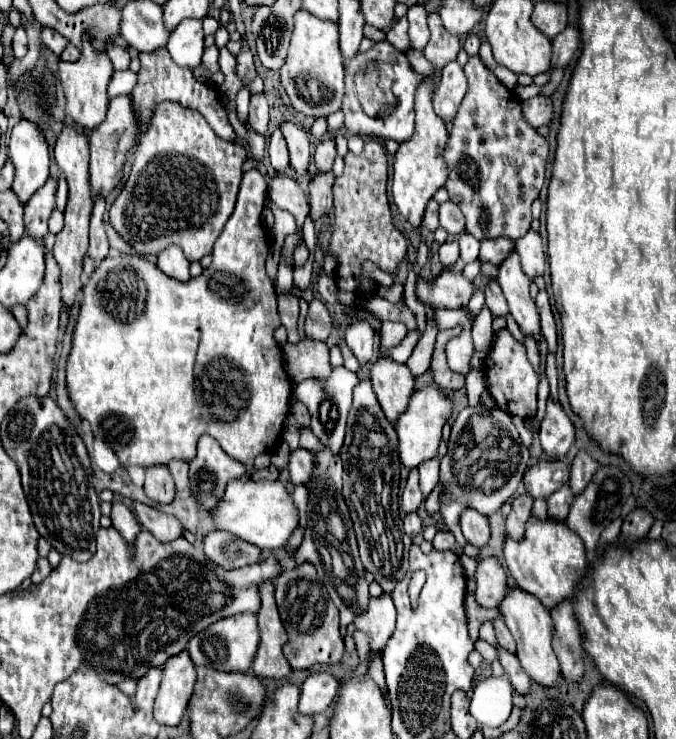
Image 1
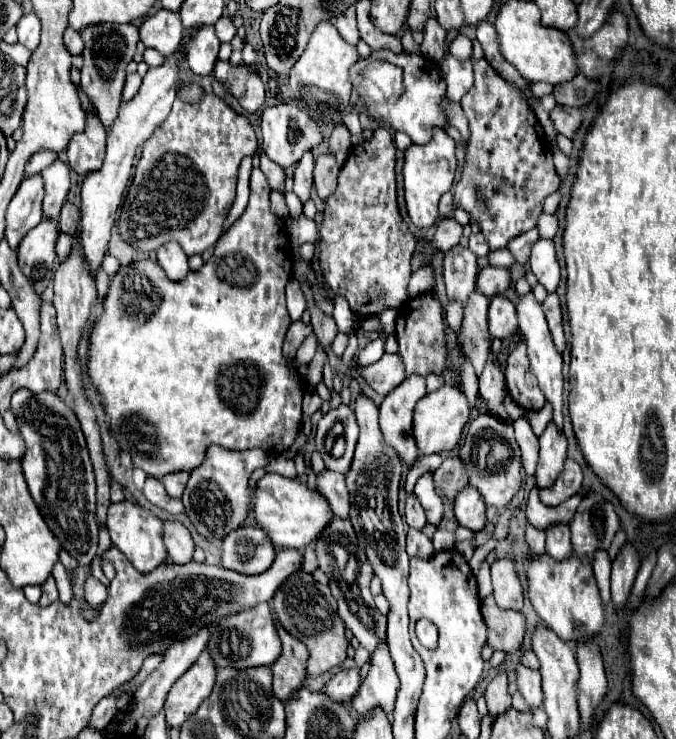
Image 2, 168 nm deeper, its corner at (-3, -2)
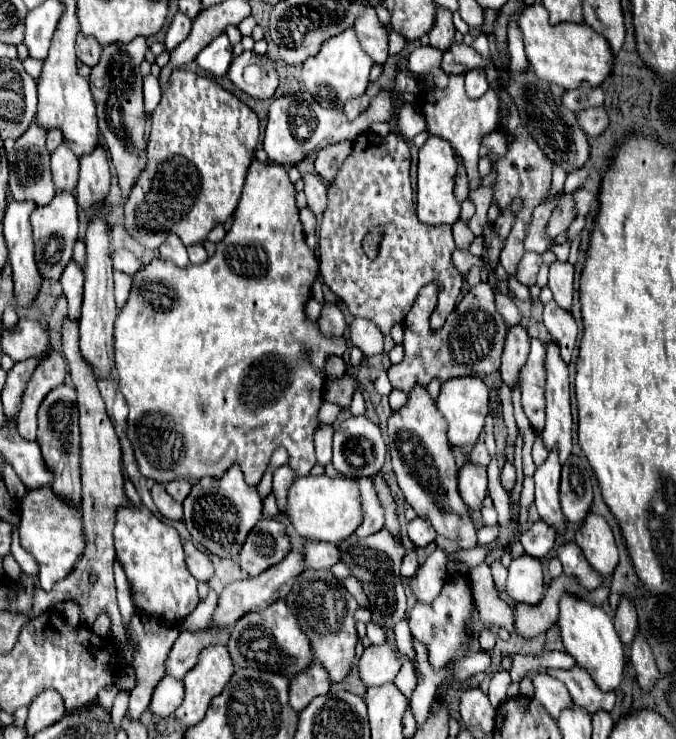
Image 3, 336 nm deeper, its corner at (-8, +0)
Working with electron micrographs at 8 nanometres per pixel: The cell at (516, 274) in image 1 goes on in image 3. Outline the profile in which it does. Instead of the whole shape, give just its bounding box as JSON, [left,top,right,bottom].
[542,343,572,463]

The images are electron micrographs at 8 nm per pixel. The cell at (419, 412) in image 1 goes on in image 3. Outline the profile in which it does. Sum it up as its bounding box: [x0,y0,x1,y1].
[436,377,490,447]

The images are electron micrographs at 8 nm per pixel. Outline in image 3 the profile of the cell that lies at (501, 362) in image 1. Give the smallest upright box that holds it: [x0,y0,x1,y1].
[520,339,544,433]

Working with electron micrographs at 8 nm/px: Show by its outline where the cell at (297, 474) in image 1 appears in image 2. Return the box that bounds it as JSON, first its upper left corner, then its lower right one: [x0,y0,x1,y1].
[317,471,349,519]

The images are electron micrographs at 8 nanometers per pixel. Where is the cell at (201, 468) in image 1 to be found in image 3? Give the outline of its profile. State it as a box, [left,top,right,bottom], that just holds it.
[184,463,262,559]

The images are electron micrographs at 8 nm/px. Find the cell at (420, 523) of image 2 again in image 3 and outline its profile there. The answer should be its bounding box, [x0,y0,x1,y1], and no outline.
[408,515,436,547]

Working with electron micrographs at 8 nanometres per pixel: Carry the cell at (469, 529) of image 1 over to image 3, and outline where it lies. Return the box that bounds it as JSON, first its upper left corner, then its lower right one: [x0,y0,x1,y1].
[458,463,488,511]

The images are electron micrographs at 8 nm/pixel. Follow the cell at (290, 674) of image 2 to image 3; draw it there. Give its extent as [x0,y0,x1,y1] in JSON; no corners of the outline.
[290,661,330,711]

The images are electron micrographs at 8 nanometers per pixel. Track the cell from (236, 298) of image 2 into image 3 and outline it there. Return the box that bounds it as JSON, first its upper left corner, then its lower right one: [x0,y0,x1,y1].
[114,161,346,485]

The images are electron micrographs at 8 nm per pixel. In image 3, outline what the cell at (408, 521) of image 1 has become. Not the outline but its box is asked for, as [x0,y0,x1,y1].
[400,547,420,577]

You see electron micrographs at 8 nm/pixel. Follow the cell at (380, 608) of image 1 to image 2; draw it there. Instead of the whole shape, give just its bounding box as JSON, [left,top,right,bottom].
[353,643,399,721]

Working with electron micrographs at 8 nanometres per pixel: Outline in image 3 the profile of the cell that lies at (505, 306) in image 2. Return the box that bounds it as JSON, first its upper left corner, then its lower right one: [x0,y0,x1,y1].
[502,325,528,387]

